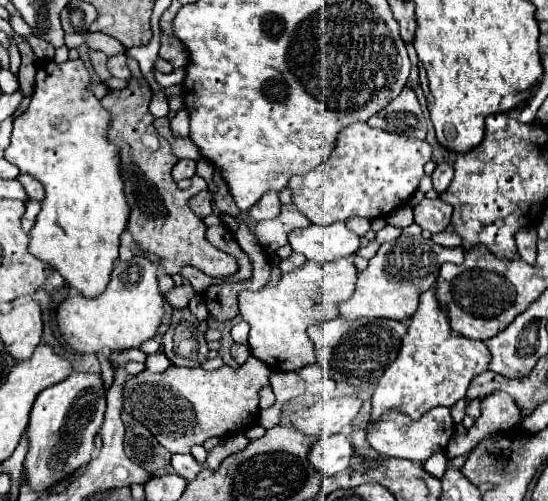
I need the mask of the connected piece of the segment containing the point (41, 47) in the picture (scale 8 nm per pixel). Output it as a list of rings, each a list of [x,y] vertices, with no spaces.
[[[25,35],[23,39],[25,39],[25,41],[31,45],[33,53],[35,53],[39,59],[53,59],[55,49],[53,49],[53,47],[51,47],[47,41],[43,41],[43,39],[35,37],[35,35]]]

